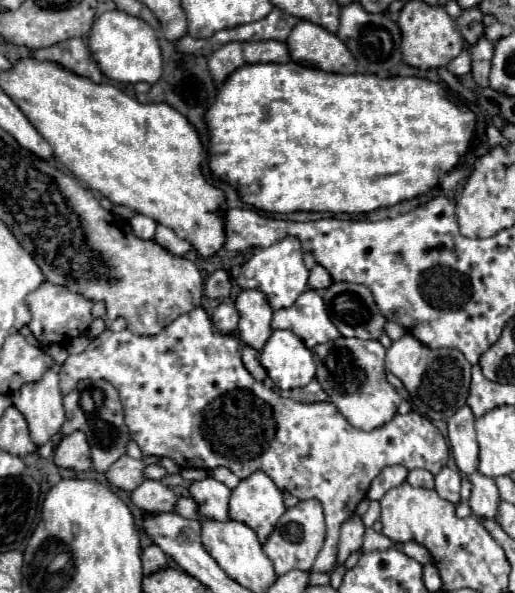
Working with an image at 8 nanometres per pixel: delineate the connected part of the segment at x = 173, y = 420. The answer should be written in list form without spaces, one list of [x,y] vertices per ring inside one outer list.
[[[197,307],[197,309],[193,309],[193,311],[185,313],[185,315],[181,315],[179,319],[175,319],[171,325],[167,325],[167,327],[165,327],[161,333],[157,333],[157,335],[147,335],[147,337],[143,337],[143,335],[131,333],[129,329],[125,329],[125,331],[121,331],[121,333],[115,333],[115,331],[111,331],[111,329],[105,329],[101,335],[97,335],[95,339],[91,339],[89,347],[87,347],[83,353],[79,353],[79,355],[69,355],[69,357],[65,359],[65,363],[61,365],[61,371],[59,371],[61,393],[67,395],[67,393],[71,393],[71,391],[77,387],[79,381],[83,381],[83,379],[97,379],[97,377],[107,379],[107,381],[119,391],[121,403],[123,403],[123,411],[125,411],[125,423],[127,423],[127,427],[129,427],[129,431],[131,431],[131,439],[139,445],[139,449],[141,449],[141,453],[143,453],[145,457],[147,457],[147,455],[169,457],[169,459],[173,459],[173,461],[175,461],[179,467],[183,467],[183,469],[189,469],[189,467],[193,467],[193,469],[213,469],[213,467],[223,465],[223,467],[231,469],[239,479],[245,479],[245,477],[249,477],[249,475],[255,473],[255,471],[263,471],[263,473],[267,473],[267,475],[273,479],[273,483],[275,483],[281,491],[289,491],[291,495],[295,495],[295,497],[301,499],[301,501],[305,501],[305,499],[319,499],[321,505],[323,505],[323,513],[325,513],[327,537],[325,537],[323,549],[319,551],[319,555],[317,555],[317,559],[315,559],[313,571],[321,571],[321,573],[327,573],[327,571],[331,571],[331,569],[335,567],[335,563],[337,563],[339,529],[341,529],[343,521],[347,521],[347,519],[355,513],[359,501],[367,495],[367,489],[369,489],[371,481],[379,475],[379,471],[381,471],[383,467],[389,467],[389,465],[403,465],[403,467],[407,467],[407,469],[417,469],[417,467],[419,467],[419,469],[427,469],[429,473],[437,475],[437,473],[447,465],[447,461],[449,461],[449,445],[447,445],[445,437],[441,435],[441,431],[439,431],[429,419],[425,419],[425,417],[421,417],[421,415],[417,415],[417,413],[413,413],[413,411],[407,413],[407,415],[397,413],[389,423],[385,423],[385,425],[381,425],[381,427],[377,427],[377,429],[373,429],[373,431],[361,431],[361,429],[351,427],[351,425],[347,423],[347,419],[337,411],[337,407],[335,407],[331,401],[321,401],[321,403],[299,403],[299,401],[293,401],[293,399],[285,399],[285,397],[281,397],[279,393],[275,393],[273,389],[269,389],[269,387],[265,387],[263,383],[255,381],[255,379],[249,375],[249,371],[243,367],[243,363],[241,363],[241,343],[239,343],[233,335],[221,335],[219,331],[215,331],[215,329],[213,329],[213,323],[211,323],[211,319],[209,319],[209,315],[205,313],[203,307]]]

